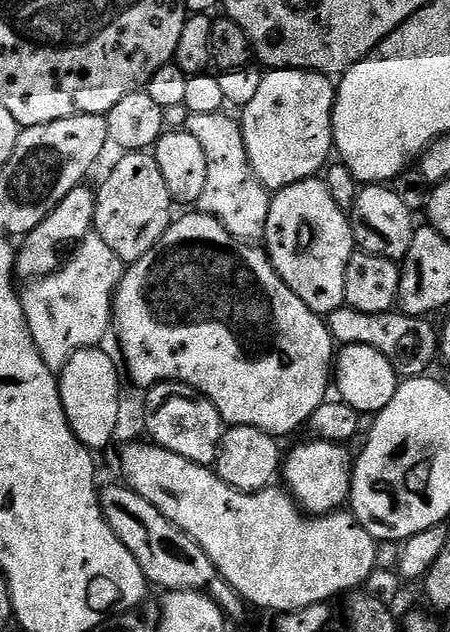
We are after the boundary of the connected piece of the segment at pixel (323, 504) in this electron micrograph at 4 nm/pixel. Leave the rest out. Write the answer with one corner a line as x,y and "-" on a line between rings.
308,438
305,444
300,444
292,453
282,460
282,480
293,500
305,513
322,516
329,512
343,509
349,503
352,490
352,470
350,456
338,444
325,440

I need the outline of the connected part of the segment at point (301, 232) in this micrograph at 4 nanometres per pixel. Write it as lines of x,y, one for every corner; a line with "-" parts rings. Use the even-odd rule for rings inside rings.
313,178
294,182
294,186
286,186
271,197
266,218
266,230
263,243
266,245
268,259
272,261
274,270
320,316
327,318
331,312
345,307
344,291
346,290
346,266
352,253
357,251
356,239
352,233
352,222
349,213
330,198
330,190
326,190
323,179

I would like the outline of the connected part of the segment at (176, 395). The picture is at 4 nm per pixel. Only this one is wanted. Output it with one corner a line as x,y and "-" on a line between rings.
155,384
147,389
144,400
144,424
148,427
151,443
170,450
195,464
212,466
216,463
216,451
226,428
218,410
208,400
189,394
185,384

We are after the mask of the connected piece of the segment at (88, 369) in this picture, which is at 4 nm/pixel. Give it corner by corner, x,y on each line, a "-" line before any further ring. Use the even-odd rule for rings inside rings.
100,346
78,350
58,373
60,397
62,398
62,406
66,410
66,418
70,422
72,432
84,443
84,447
89,450
106,447
111,442
112,435
116,432
116,427
120,424
120,376
122,380
122,372
118,364
118,369
116,369
116,364
112,361
111,354
103,352
104,350

